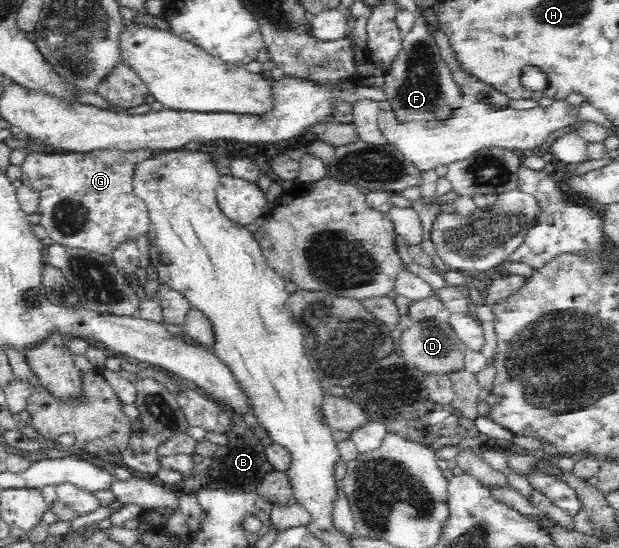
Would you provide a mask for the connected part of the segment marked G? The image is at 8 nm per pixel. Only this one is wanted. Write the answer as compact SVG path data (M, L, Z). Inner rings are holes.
M148 148L62 154L29 151L20 164L20 181L39 193L40 224L55 244L107 255L121 242L147 235L150 230L149 210L134 193L132 176L135 164L150 157L153 151Z

